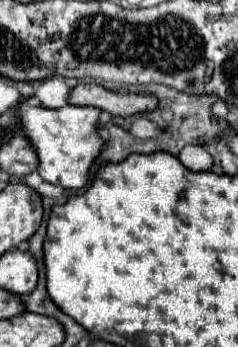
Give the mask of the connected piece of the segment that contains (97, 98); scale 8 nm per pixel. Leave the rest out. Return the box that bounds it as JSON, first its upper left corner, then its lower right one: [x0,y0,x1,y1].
[70,83,158,117]

